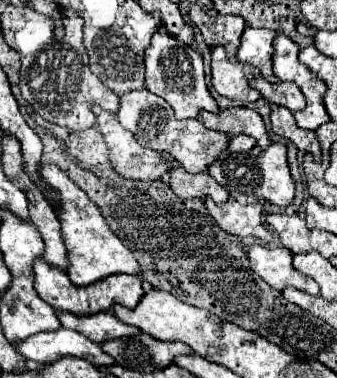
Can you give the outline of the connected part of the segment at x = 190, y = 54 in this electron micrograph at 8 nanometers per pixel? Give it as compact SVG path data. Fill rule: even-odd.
M165 30L153 34L151 46L145 50L145 70L145 88L165 98L175 110L177 118L197 118L199 110L219 112L219 106L205 84L201 54L193 46L181 46L181 42L169 36Z

